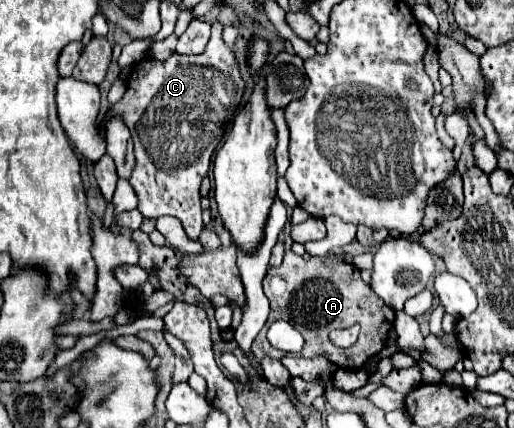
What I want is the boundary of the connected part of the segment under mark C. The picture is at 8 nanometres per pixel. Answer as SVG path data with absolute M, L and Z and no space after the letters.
M213 23L211 39L207 43L207 49L201 55L173 53L163 63L157 59L141 61L127 79L125 97L121 99L121 103L111 105L109 109L111 115L121 115L127 121L135 141L135 169L131 173L131 185L135 187L135 193L139 197L141 215L147 219L157 219L159 215L177 217L191 239L197 239L203 229L201 197L199 197L201 181L209 171L213 151L223 139L223 133L225 133L223 121L231 119L231 115L237 111L243 97L243 89L245 89L233 49L223 43L221 31L223 31L223 25Z

